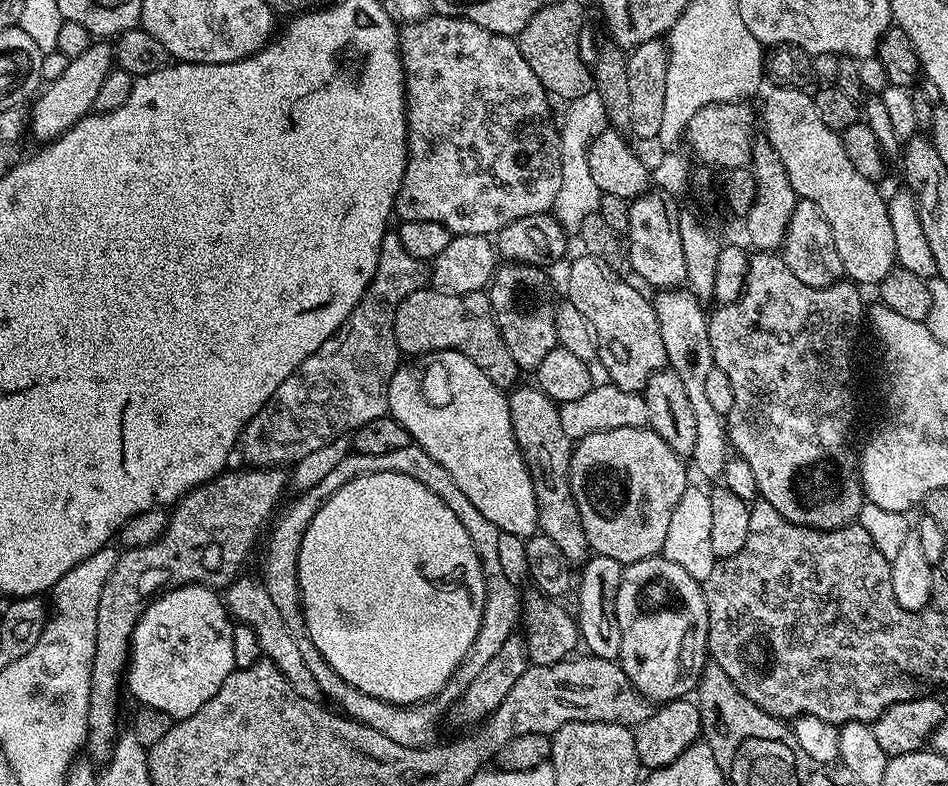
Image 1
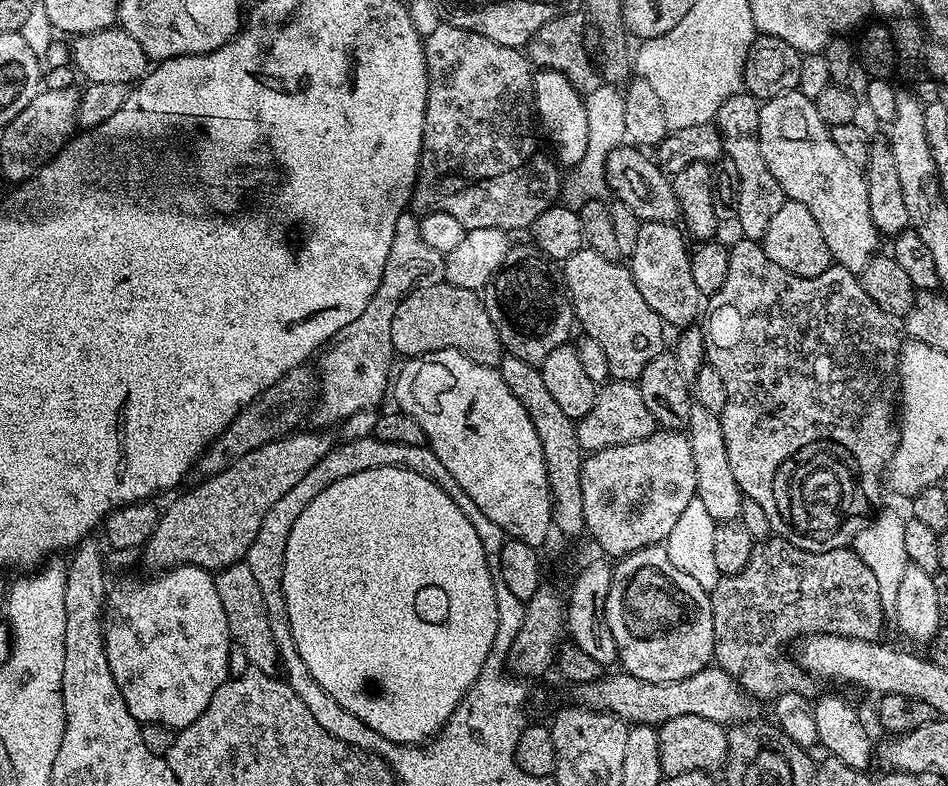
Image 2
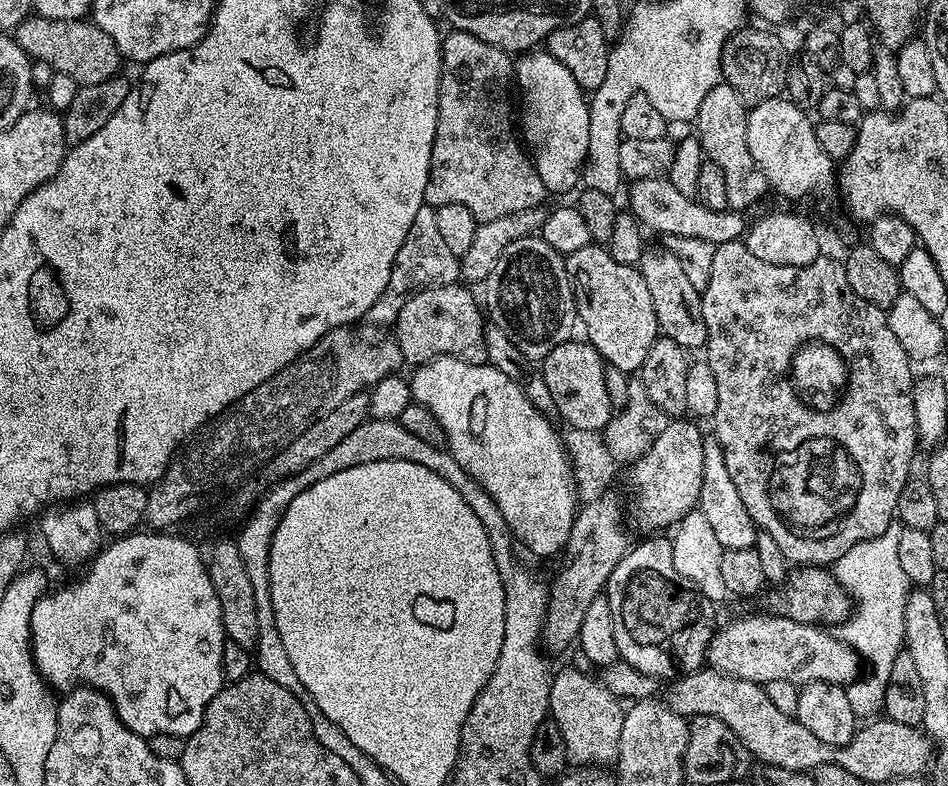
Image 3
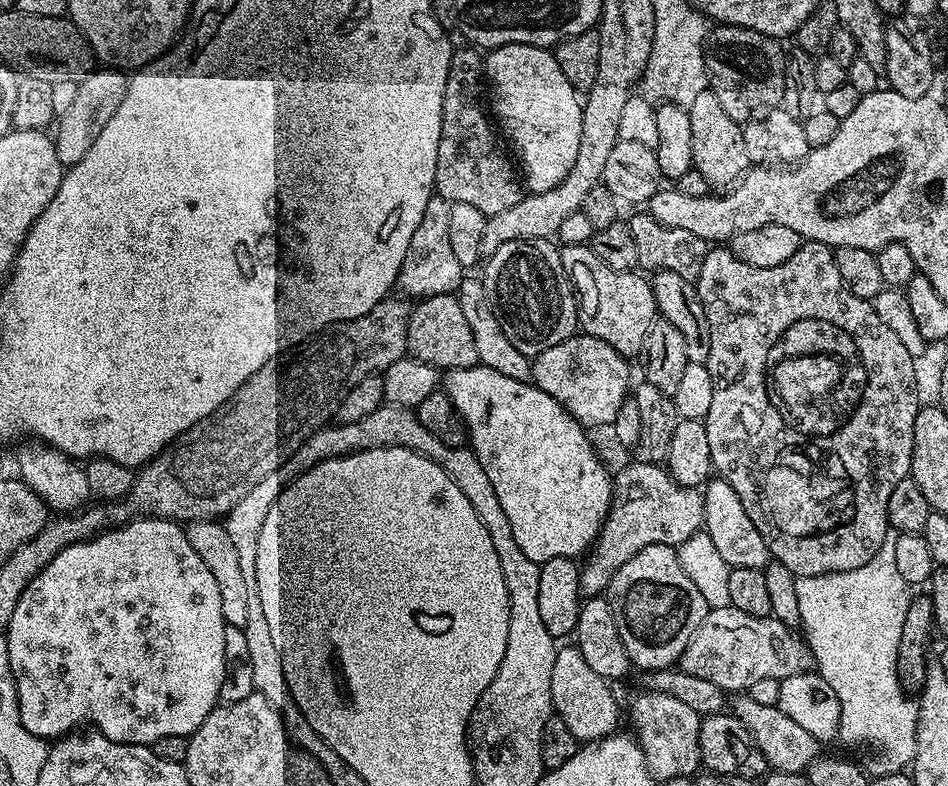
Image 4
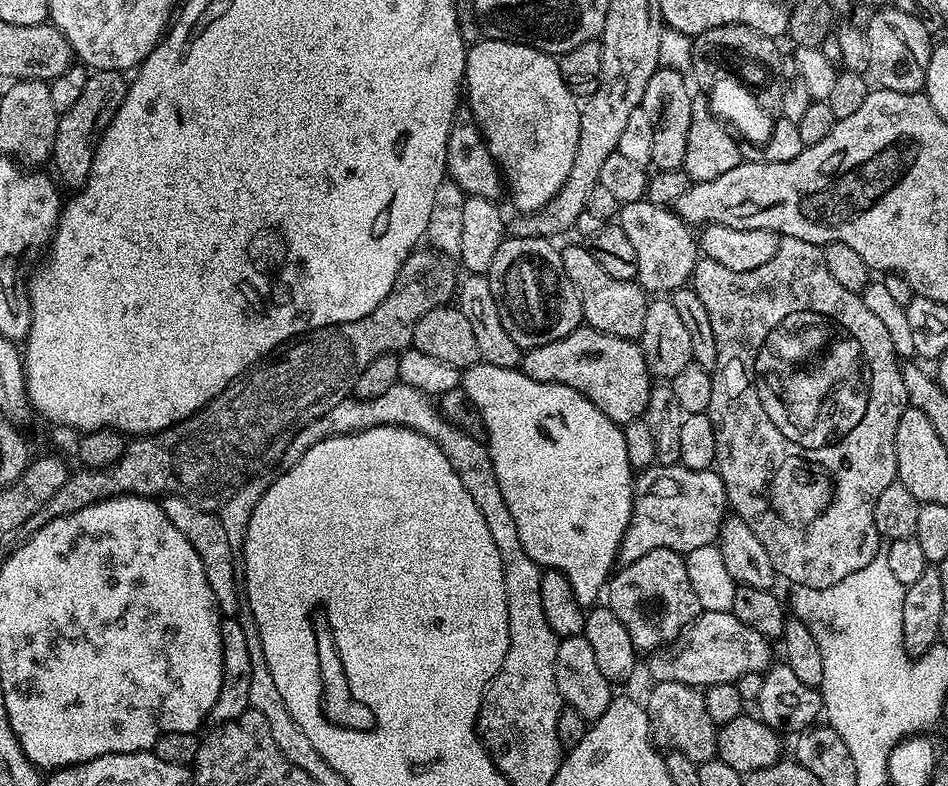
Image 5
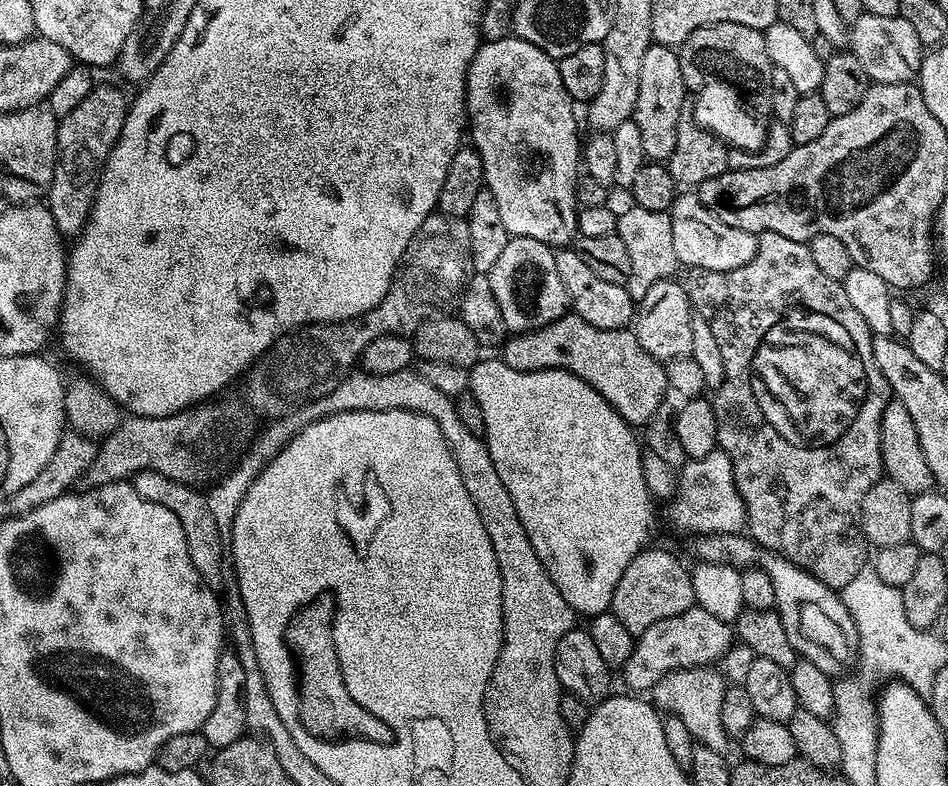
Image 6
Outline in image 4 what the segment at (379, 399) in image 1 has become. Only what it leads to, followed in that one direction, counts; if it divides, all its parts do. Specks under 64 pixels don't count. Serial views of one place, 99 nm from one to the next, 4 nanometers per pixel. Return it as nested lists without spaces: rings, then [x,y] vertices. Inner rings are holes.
[[[433,194],[430,202],[426,202],[426,210],[422,214],[422,222],[418,222],[418,230],[414,230],[414,238],[410,238],[410,246],[406,246],[406,258],[402,258],[398,288],[408,298],[423,298],[438,294],[452,294],[464,281],[466,269],[458,262],[454,254],[454,246],[450,242],[450,210],[452,204],[442,197]]]

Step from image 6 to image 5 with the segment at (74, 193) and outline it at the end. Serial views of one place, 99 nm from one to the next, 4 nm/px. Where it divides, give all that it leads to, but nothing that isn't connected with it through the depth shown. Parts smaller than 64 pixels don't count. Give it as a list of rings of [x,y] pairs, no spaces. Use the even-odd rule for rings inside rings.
[[[93,71],[74,106],[59,113],[50,164],[56,167],[55,175],[65,189],[68,187],[72,188],[71,190],[79,190],[84,187],[90,174],[90,166],[94,162],[98,142],[110,126],[114,114],[118,114],[118,106],[122,106],[128,93],[128,85],[125,73]]]

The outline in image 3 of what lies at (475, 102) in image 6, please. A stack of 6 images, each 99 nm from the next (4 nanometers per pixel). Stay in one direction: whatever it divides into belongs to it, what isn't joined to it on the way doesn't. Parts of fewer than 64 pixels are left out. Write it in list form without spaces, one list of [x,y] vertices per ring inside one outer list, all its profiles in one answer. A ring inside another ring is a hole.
[[[546,50],[529,51],[515,61],[514,84],[517,89],[520,87],[518,120],[522,125],[522,140],[536,165],[538,178],[542,178],[549,193],[570,191],[581,183],[584,160],[588,156],[589,97],[574,82],[574,74]]]

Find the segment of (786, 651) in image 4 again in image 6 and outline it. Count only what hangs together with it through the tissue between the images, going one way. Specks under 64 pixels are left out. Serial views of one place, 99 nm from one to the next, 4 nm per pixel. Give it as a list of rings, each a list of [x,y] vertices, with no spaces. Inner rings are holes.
[[[693,606],[674,618],[654,622],[650,630],[635,637],[630,658],[626,658],[622,666],[624,680],[632,687],[629,689],[633,693],[647,693],[668,672],[679,668],[703,668],[723,661],[733,643],[732,624],[722,622],[714,618],[714,614],[706,614],[706,610]]]

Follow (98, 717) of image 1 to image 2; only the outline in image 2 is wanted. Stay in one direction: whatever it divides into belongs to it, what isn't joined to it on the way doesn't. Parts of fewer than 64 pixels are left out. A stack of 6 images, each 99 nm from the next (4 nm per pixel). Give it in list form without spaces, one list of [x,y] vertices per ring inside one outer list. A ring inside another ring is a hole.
[[[296,430],[278,440],[271,440],[258,450],[250,450],[250,454],[239,456],[221,472],[201,479],[201,484],[194,485],[189,492],[184,492],[177,500],[170,501],[168,509],[165,507],[161,511],[158,526],[154,526],[154,534],[150,534],[147,544],[142,549],[145,566],[156,568],[152,570],[167,570],[192,564],[195,567],[219,570],[231,564],[241,563],[250,550],[250,542],[254,542],[254,537],[258,535],[262,518],[266,518],[274,502],[278,502],[282,494],[288,493],[315,464],[322,462],[322,458],[326,458],[326,454],[334,447],[334,436],[332,440],[331,434],[328,433],[331,431],[300,431]]]

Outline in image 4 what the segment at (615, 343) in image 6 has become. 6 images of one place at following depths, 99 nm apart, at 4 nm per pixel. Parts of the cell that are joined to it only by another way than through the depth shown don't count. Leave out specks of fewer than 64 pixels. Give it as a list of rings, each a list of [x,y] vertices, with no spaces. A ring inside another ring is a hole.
[[[573,334],[558,342],[558,346],[550,346],[550,350],[542,350],[536,355],[532,360],[531,383],[550,394],[550,398],[557,400],[585,429],[607,429],[614,418],[618,418],[622,402],[630,396],[628,364],[610,342],[587,334]]]

